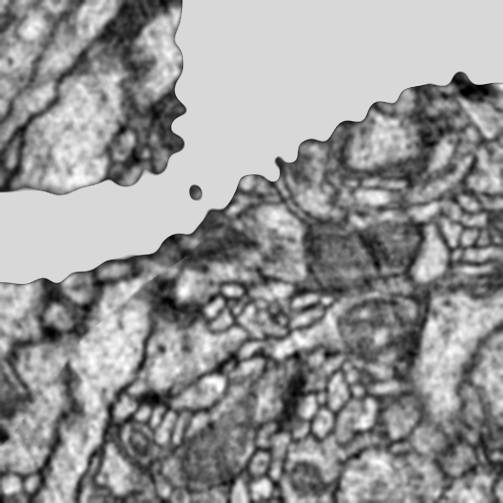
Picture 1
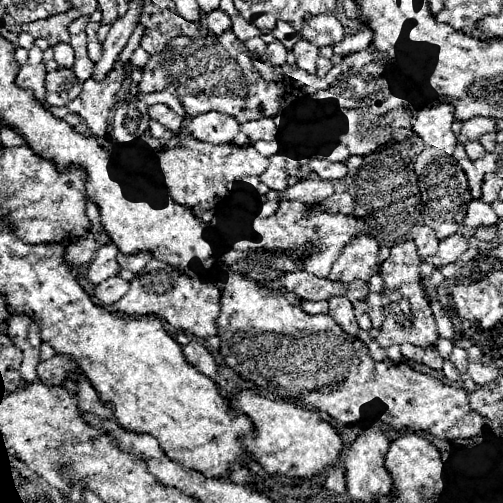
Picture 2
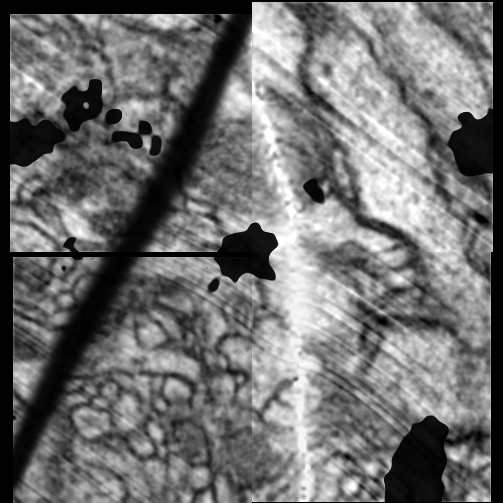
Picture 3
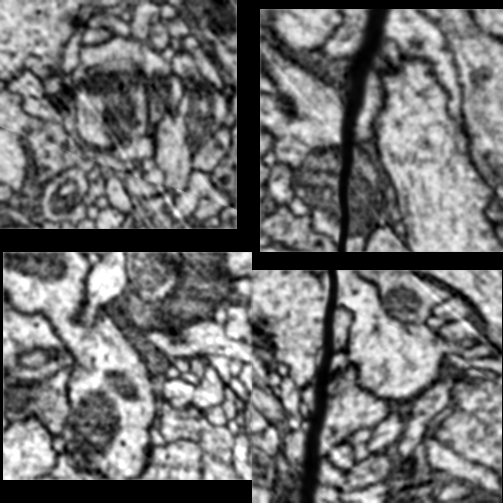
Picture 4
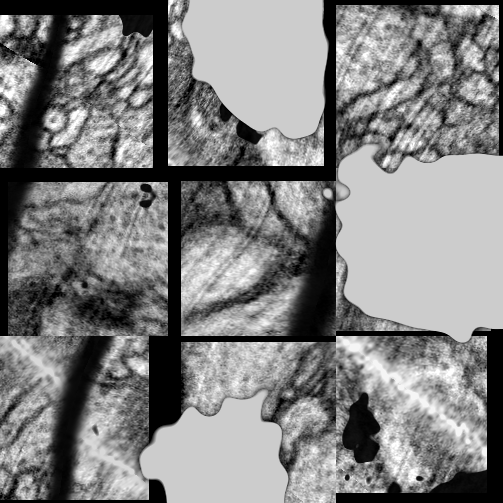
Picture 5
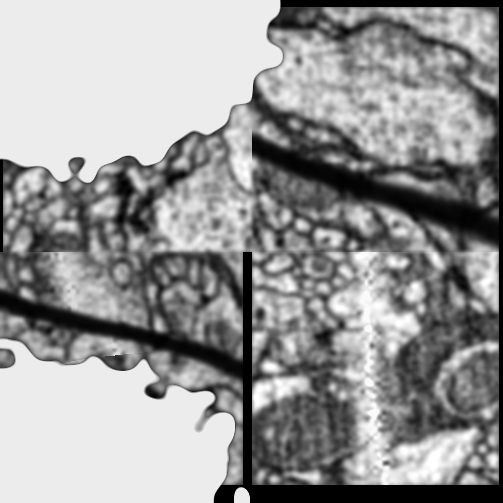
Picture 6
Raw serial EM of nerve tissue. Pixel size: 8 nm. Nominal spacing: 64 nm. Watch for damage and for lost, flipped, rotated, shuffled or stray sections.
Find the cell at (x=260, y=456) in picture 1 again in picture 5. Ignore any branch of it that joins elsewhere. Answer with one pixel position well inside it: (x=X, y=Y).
(x=52, y=117)

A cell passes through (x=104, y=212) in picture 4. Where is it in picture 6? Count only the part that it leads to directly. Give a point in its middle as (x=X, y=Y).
(x=29, y=181)

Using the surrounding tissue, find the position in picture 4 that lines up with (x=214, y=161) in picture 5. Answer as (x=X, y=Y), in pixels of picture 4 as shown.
(x=140, y=318)

